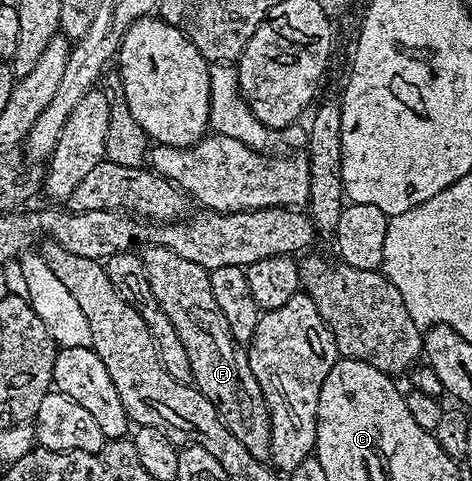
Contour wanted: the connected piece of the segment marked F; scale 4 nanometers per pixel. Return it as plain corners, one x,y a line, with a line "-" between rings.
145,245
142,257
150,284
150,292
154,292
162,312
166,312
166,316
170,316
170,324
174,324
174,328
178,332
178,340
182,340
182,348
186,348
186,356
190,356
191,381
197,390
204,393
206,400
210,400
210,404
216,406
216,411
224,422
224,427
242,443
242,448
246,448
246,452
250,452
250,456
254,456
259,462
268,462
270,436
272,435
268,405
254,372
250,372
247,353
242,349
241,343
233,338
230,328
226,324
226,316
222,316
222,308
218,308
218,300
214,300
208,270
202,268
202,264
194,264
194,260
185,260
182,256
178,256
178,252
170,252
170,248
165,246

